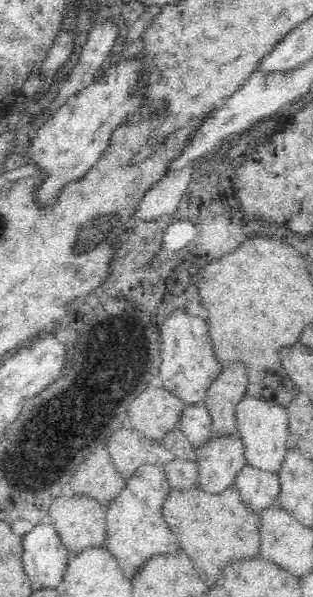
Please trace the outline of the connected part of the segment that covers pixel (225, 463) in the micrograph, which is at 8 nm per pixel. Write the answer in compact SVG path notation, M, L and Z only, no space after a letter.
M237 434L210 435L204 442L197 445L196 455L198 455L198 485L204 487L210 493L219 494L226 489L233 487L233 481L236 474L247 461L244 455L243 441Z

